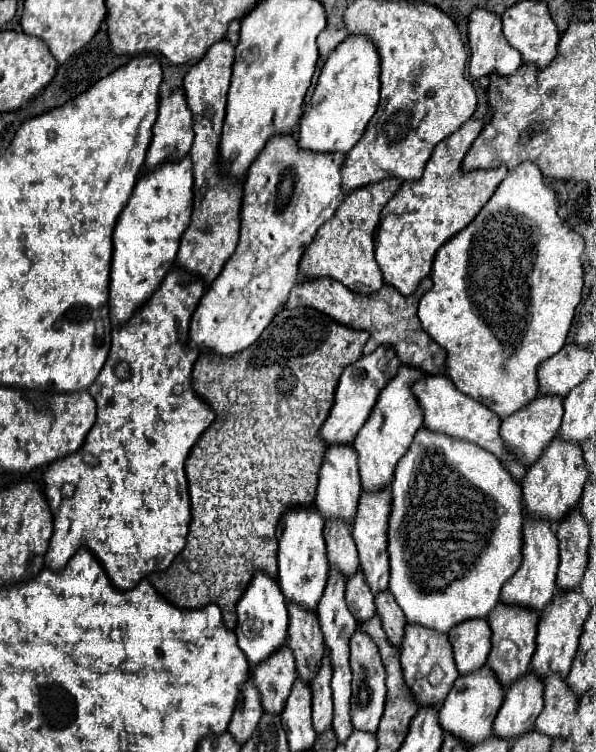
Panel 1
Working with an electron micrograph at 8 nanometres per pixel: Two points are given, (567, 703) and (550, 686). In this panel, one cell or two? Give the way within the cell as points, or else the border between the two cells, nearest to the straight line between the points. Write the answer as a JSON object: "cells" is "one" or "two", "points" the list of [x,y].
{"cells":"one","points":[[560,692]]}

